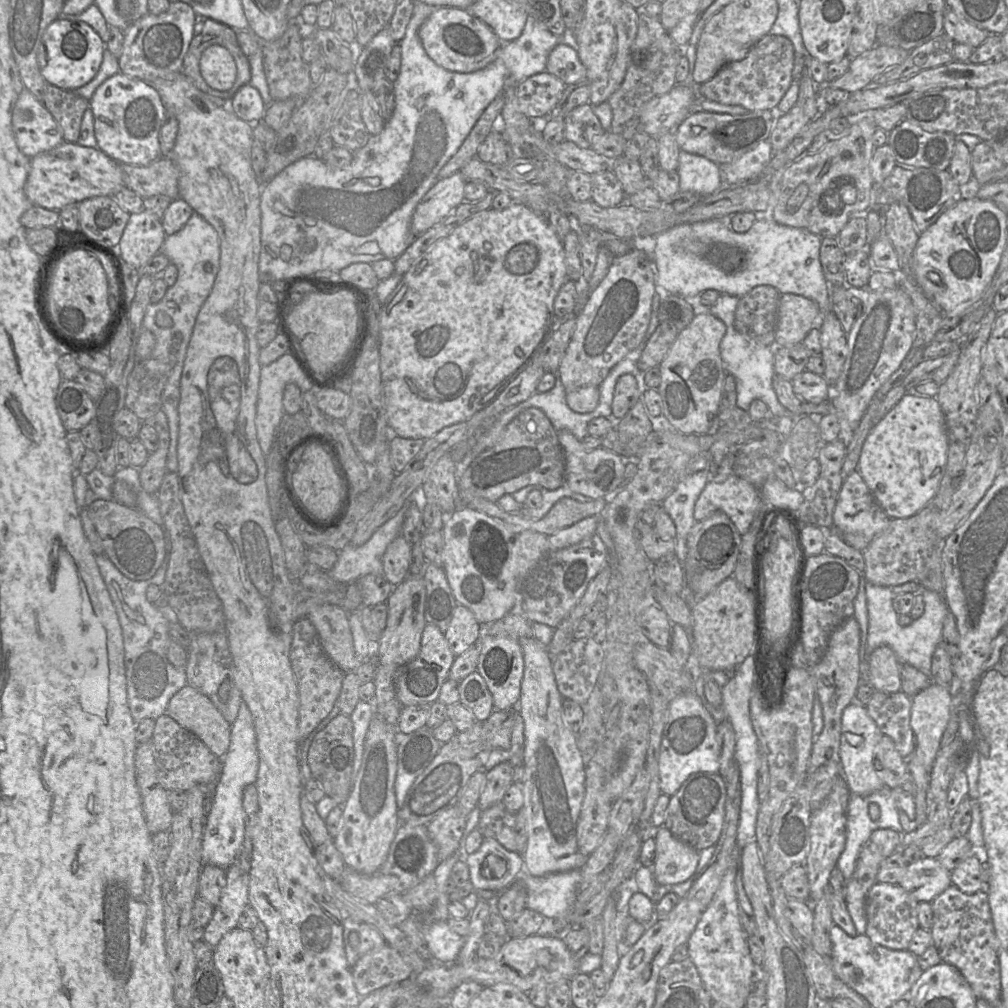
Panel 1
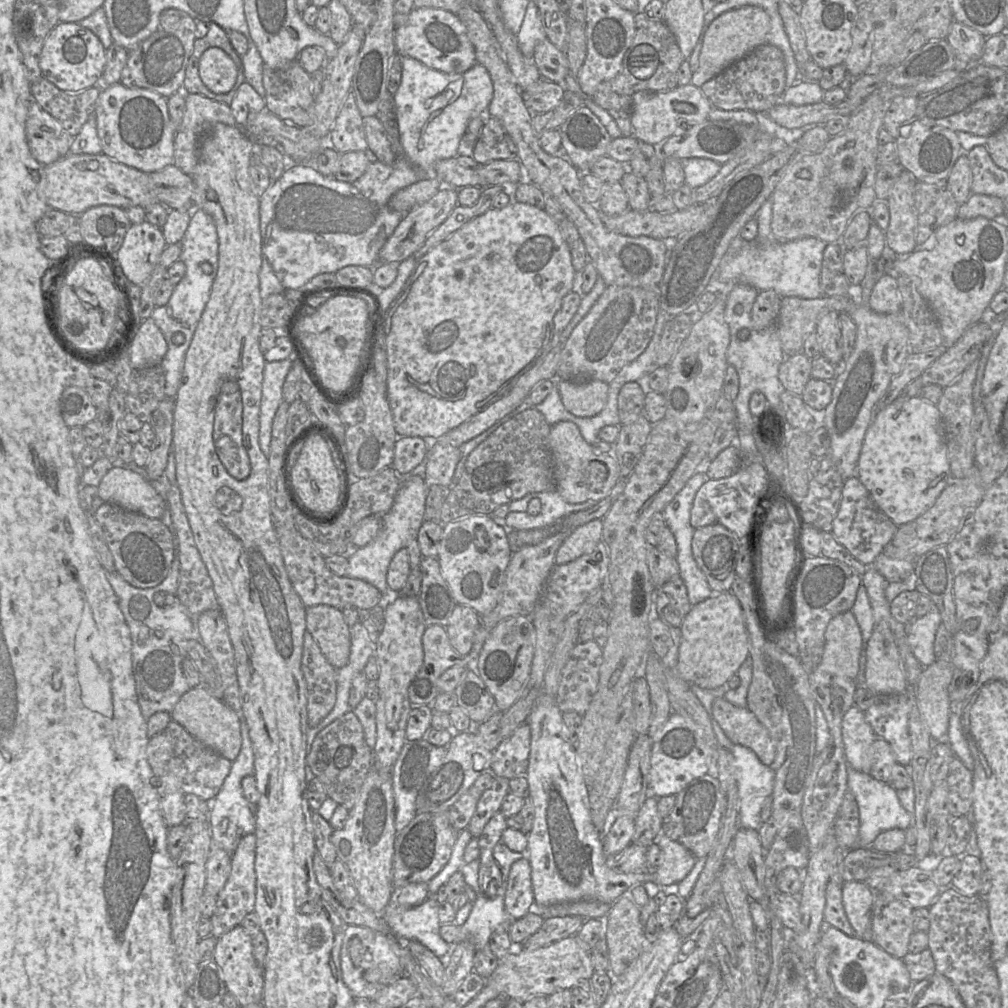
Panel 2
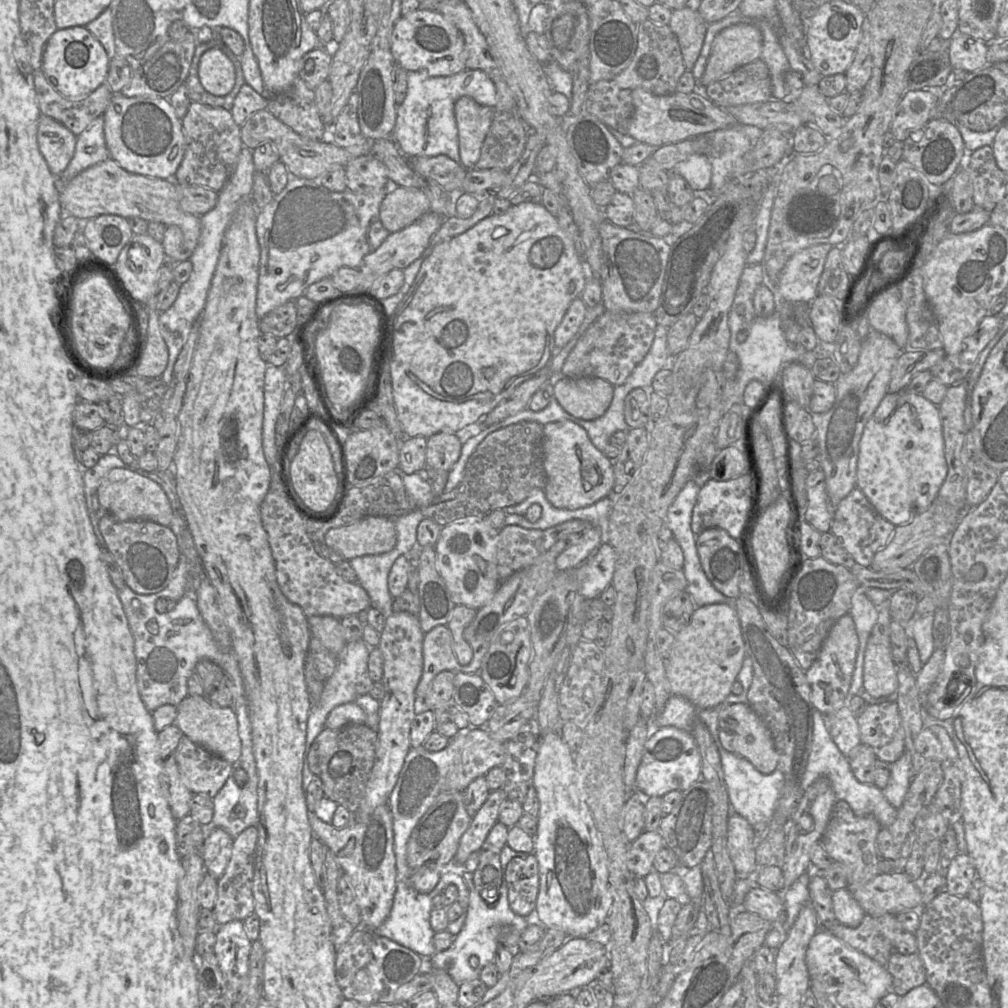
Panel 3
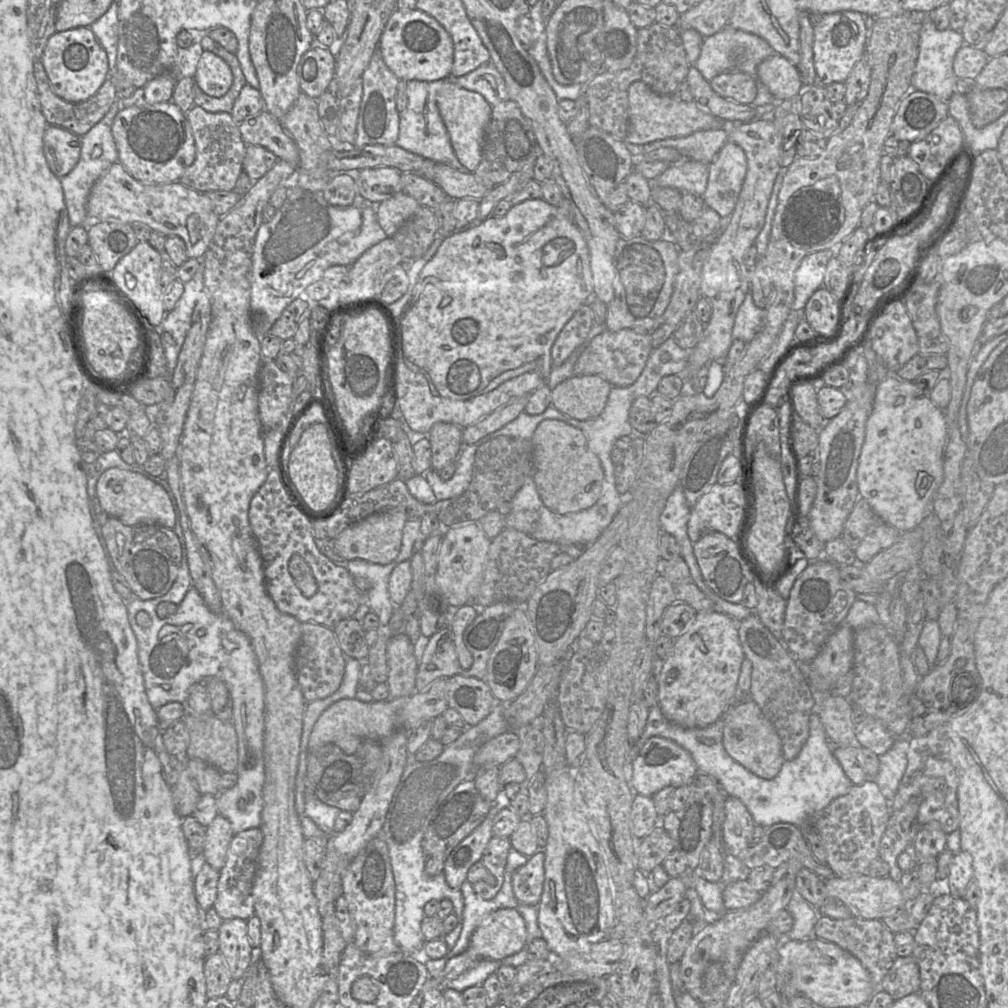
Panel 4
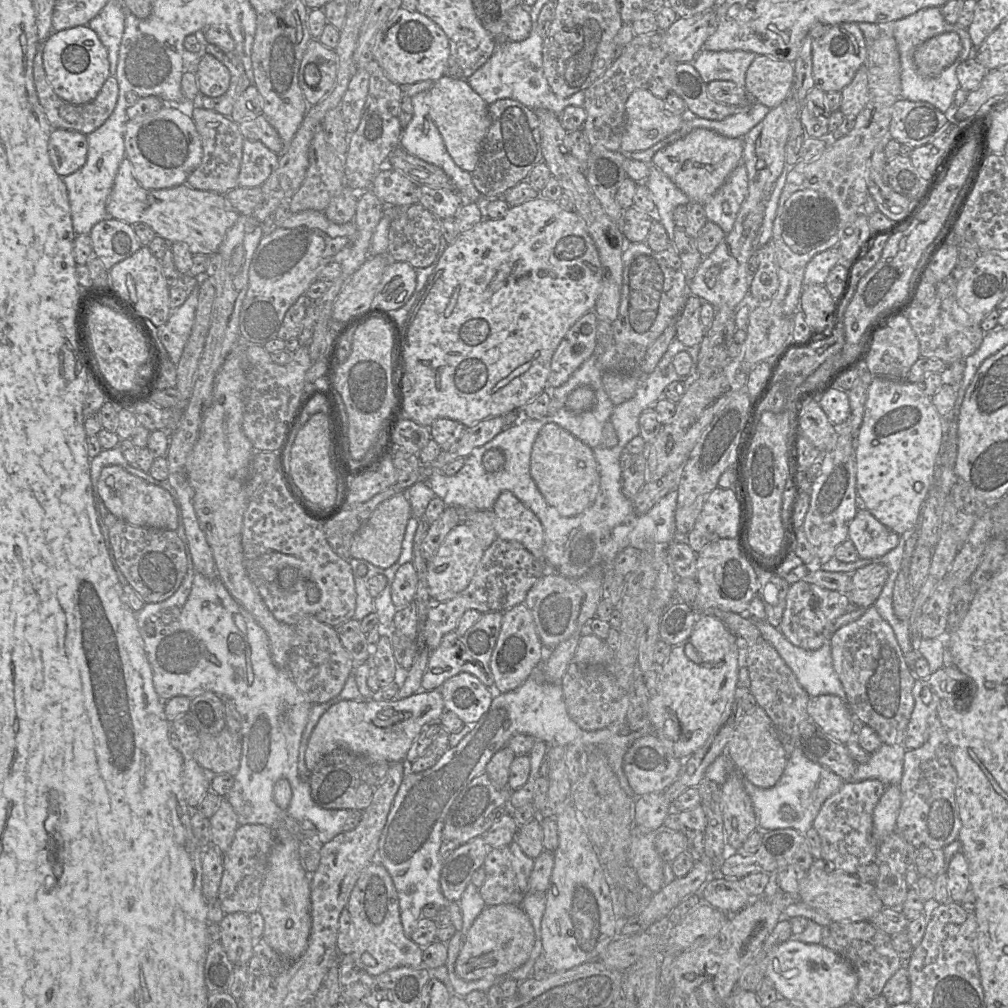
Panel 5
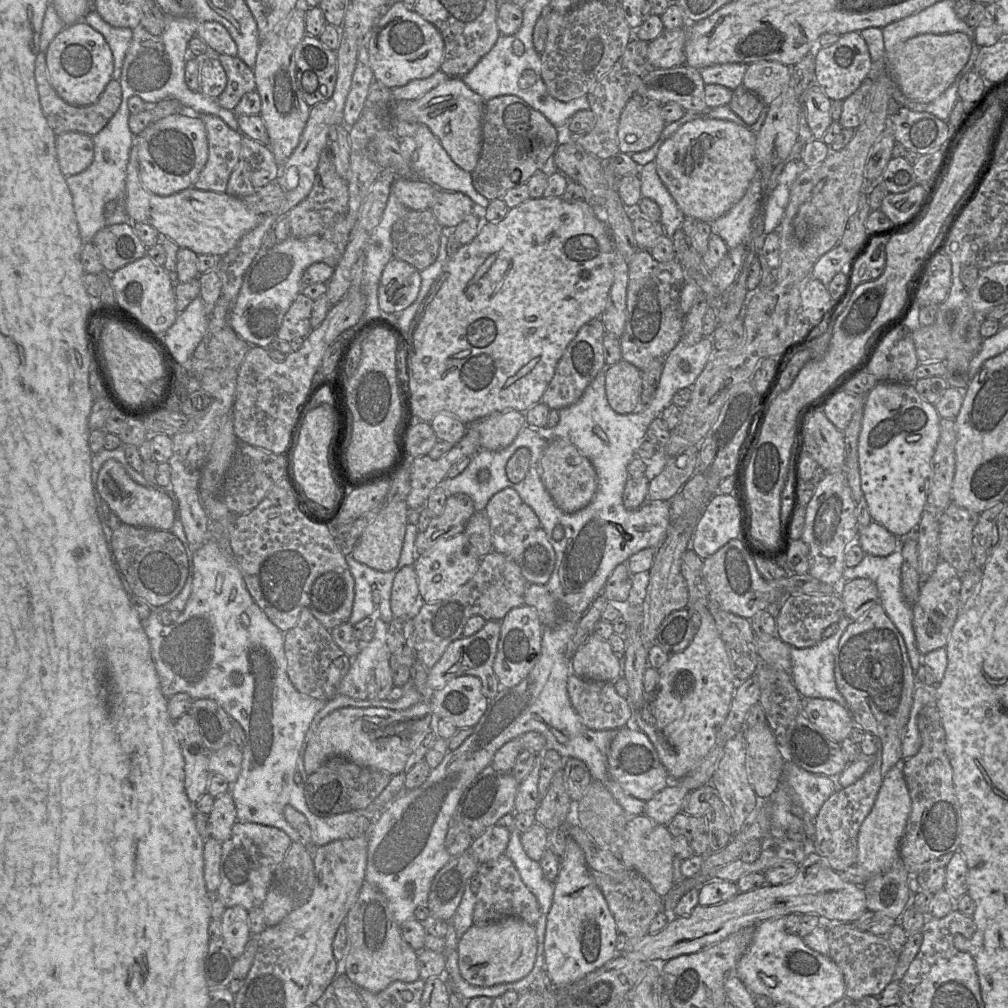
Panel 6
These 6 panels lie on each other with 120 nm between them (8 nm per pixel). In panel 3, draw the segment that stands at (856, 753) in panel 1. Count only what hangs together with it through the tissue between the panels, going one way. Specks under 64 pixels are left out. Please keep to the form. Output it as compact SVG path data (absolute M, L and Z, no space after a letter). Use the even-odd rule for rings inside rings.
M847 703L832 715L825 716L828 716L828 730L833 741L847 757L857 745L861 744L857 718Z

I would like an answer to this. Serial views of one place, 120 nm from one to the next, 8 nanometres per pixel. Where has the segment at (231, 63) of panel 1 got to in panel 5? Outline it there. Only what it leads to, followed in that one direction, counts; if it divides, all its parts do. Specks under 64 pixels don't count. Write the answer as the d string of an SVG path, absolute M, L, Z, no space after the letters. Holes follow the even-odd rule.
M206 53L198 65L196 79L200 96L219 97L229 88L230 72L217 58Z

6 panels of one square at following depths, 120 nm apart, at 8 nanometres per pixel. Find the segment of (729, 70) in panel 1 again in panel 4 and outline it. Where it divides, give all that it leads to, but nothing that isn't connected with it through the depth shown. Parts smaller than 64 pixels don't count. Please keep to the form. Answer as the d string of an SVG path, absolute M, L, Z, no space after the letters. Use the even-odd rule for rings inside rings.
M739 70L719 74L709 83L719 96L740 104L752 104L757 95L756 81Z

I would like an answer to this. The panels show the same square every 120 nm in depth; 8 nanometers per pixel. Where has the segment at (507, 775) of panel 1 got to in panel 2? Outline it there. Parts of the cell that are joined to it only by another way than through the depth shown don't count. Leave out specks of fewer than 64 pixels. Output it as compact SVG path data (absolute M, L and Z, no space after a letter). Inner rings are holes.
M495 776L492 786L479 798L476 812L468 825L474 839L480 837L485 825L500 811L503 800L510 793L509 782L507 778Z

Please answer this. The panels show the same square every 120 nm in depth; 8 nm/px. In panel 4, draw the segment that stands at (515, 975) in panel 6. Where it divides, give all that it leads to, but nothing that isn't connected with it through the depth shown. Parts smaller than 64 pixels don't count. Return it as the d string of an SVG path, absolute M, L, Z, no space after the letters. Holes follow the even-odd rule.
M501 908L490 913L474 930L469 946L460 955L448 959L443 973L447 979L455 979L481 960L502 960L527 946L527 929L523 917L516 909Z

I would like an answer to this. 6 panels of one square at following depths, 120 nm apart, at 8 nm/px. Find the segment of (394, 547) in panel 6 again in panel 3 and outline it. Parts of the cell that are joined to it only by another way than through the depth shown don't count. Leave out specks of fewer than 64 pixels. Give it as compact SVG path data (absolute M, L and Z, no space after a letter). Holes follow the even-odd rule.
M365 517L355 523L330 529L325 535L325 542L347 561L384 554L396 545L395 521L389 517Z

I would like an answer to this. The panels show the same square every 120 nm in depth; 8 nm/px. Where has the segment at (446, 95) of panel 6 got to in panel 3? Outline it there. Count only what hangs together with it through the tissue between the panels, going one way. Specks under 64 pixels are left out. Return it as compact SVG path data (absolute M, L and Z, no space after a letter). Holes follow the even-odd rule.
M463 96L454 105L458 129L460 164L475 169L484 139L494 116L494 108L483 106L471 97Z

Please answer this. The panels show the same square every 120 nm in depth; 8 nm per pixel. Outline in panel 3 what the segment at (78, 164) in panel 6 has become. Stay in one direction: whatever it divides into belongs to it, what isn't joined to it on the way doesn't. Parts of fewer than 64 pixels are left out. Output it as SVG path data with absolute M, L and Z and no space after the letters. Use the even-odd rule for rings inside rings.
M41 115L37 142L48 169L59 176L69 165L75 152L77 136L56 120Z

